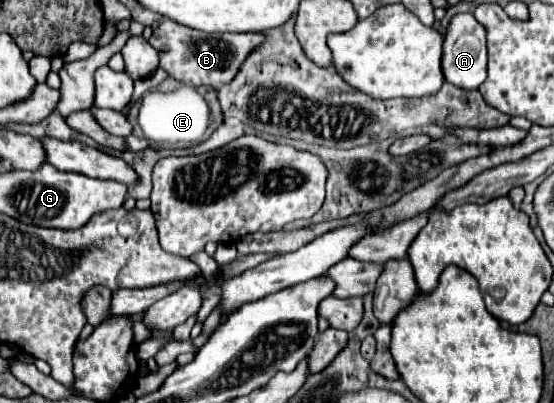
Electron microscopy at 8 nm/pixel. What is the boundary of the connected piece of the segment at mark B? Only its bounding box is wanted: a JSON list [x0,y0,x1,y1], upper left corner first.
[150,19,264,87]

